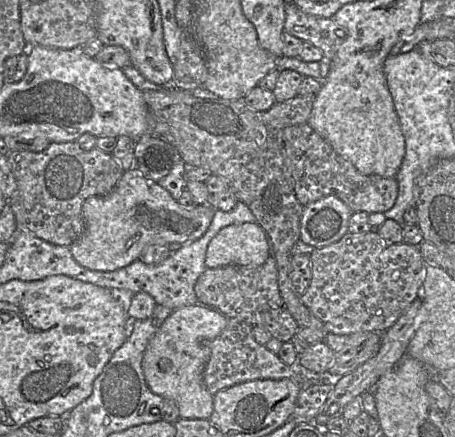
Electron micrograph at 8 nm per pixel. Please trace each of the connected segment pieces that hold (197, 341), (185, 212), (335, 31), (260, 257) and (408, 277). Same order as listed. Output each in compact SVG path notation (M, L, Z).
M205 305L173 310L148 342L142 369L151 391L174 400L182 419L207 419L213 412L213 396L207 389L203 373L211 354L211 342L227 326L227 317Z
M129 169L123 172L111 192L103 196L89 197L83 202L85 229L69 248L79 265L90 270L114 271L138 260L142 251L150 245L191 244L205 234L215 211L216 209L208 204L182 206L157 182L144 178L139 171Z
M285 3L283 31L317 47L327 61L332 60L346 38L345 30L332 18L307 14L293 3Z
M256 223L232 224L222 228L210 241L205 257L207 268L227 265L257 267L270 256L265 231Z
M376 230L362 234L347 232L337 242L315 248L310 260L311 280L300 300L323 323L327 333L337 335L368 331L384 333L420 296L425 278L425 260L416 245L387 242Z

